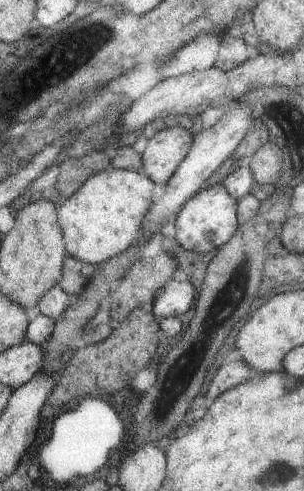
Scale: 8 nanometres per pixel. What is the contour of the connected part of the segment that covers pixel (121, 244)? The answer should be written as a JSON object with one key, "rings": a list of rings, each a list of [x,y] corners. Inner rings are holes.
{"rings":[[[109,165],[105,170],[87,178],[71,196],[65,199],[63,204],[56,208],[57,224],[62,232],[66,254],[81,262],[98,267],[108,258],[123,252],[136,238],[142,218],[151,203],[154,202],[151,196],[153,185],[152,180],[140,172],[129,169],[114,169]]]}

